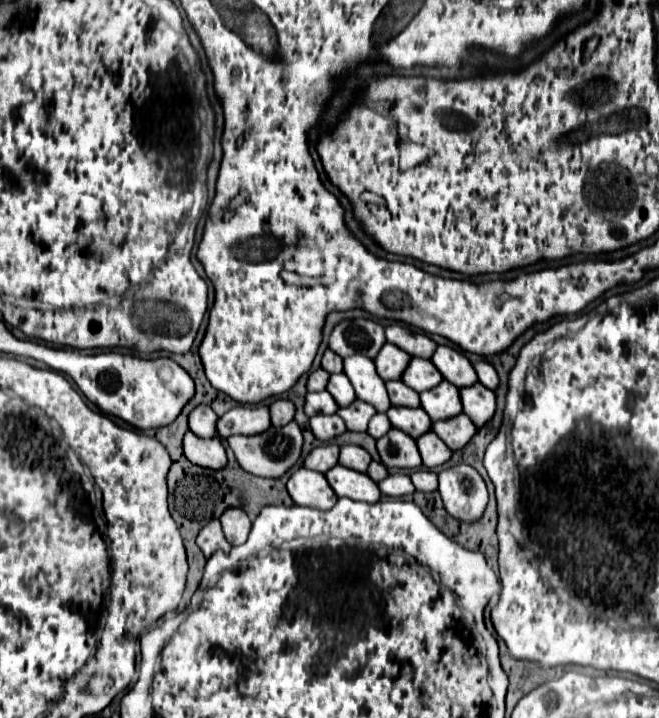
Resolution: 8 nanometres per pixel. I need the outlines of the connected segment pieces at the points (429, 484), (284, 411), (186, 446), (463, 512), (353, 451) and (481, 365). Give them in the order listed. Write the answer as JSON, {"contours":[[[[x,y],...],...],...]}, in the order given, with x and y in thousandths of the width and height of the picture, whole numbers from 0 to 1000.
{"contours":[[[[639,652],[639,655],[627,657],[624,669],[627,669],[627,674],[630,674],[630,680],[636,685],[657,685],[657,682],[663,682],[663,660],[648,655],[648,652]]],[[[417,557],[408,565],[408,574],[411,574],[411,591],[414,593],[432,593],[432,591],[439,591],[445,585],[448,565],[439,557]]],[[[284,599],[278,607],[278,627],[281,627],[281,635],[299,649],[332,655],[344,646],[341,624],[338,624],[332,607],[302,610],[290,599]]],[[[693,646],[666,657],[666,688],[675,710],[706,727],[730,721],[739,705],[739,677],[712,646]]],[[[536,618],[517,621],[517,635],[514,635],[517,649],[527,649],[542,657],[554,657],[560,643],[563,643],[563,635],[548,621],[536,621]]],[[[727,501],[727,504],[721,504],[718,510],[721,510],[721,518],[724,518],[727,532],[730,532],[733,538],[739,538],[742,543],[751,543],[754,535],[757,535],[757,526],[754,526],[751,513],[748,513],[742,504],[736,504],[736,501]]]]}

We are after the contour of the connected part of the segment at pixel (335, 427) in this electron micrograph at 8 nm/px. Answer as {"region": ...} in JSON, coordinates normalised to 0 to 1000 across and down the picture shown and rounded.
{"region":[[[481,577],[472,582],[472,599],[478,604],[478,610],[496,616],[508,607],[514,607],[517,602],[524,602],[524,588],[511,579],[511,577]]]}

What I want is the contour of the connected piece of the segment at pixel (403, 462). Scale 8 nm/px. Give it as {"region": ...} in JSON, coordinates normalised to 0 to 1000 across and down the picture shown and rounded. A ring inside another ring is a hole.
{"region":[[[593,596],[572,613],[572,630],[587,652],[636,652],[639,635],[633,618],[615,602]]]}

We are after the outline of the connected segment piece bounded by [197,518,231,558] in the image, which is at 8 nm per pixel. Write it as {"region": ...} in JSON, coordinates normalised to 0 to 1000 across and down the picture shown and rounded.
{"region":[[[329,721],[317,724],[317,730],[311,730],[311,735],[305,735],[305,741],[299,747],[299,760],[305,763],[311,777],[326,772],[329,766],[338,766],[341,772],[351,766],[351,758],[341,752],[341,747],[335,741],[335,727]]]}

